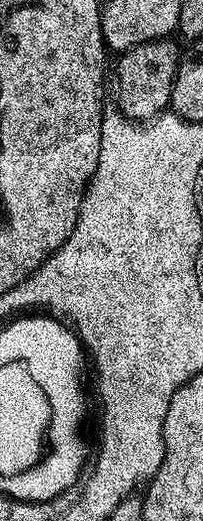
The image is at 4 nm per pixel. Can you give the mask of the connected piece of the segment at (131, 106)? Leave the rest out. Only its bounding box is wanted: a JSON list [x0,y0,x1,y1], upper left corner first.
[115,37,181,121]

